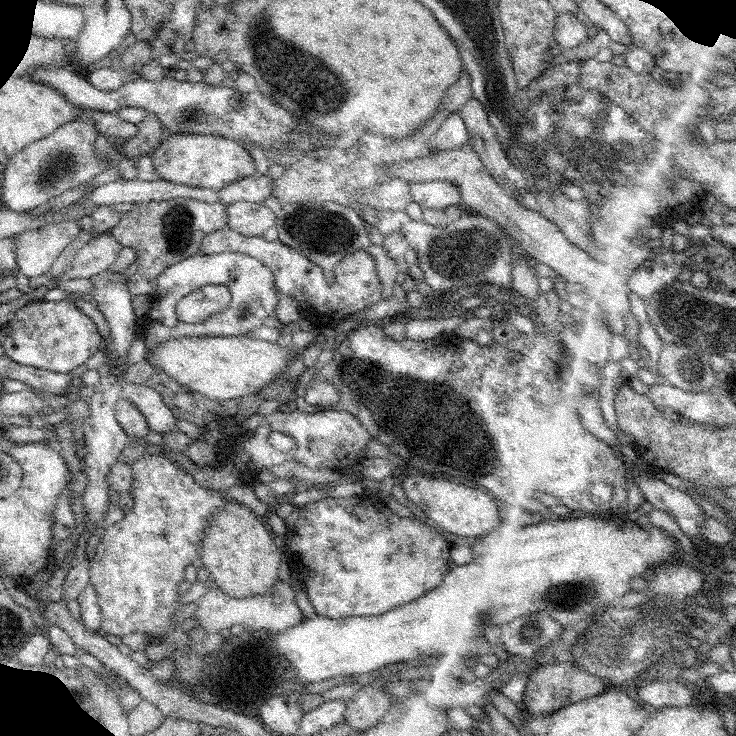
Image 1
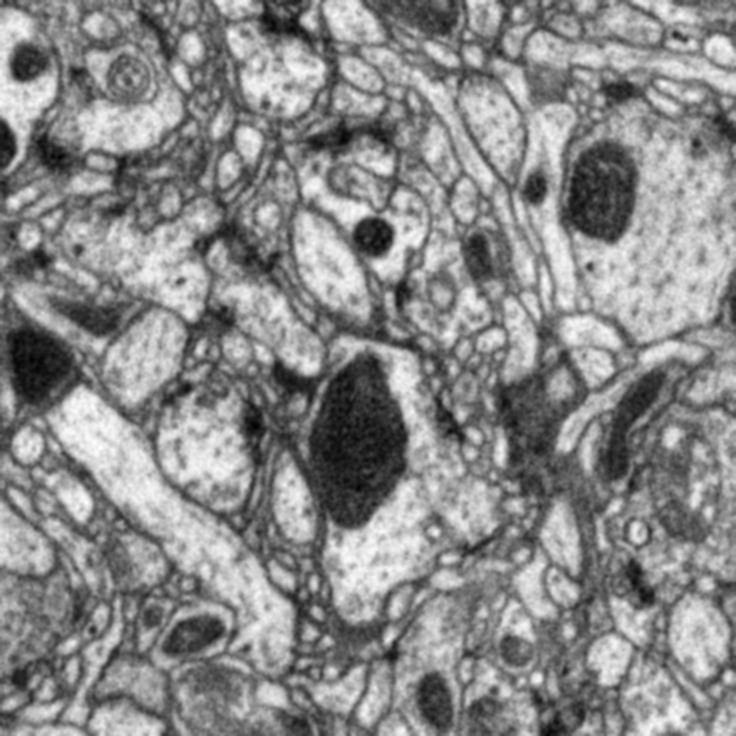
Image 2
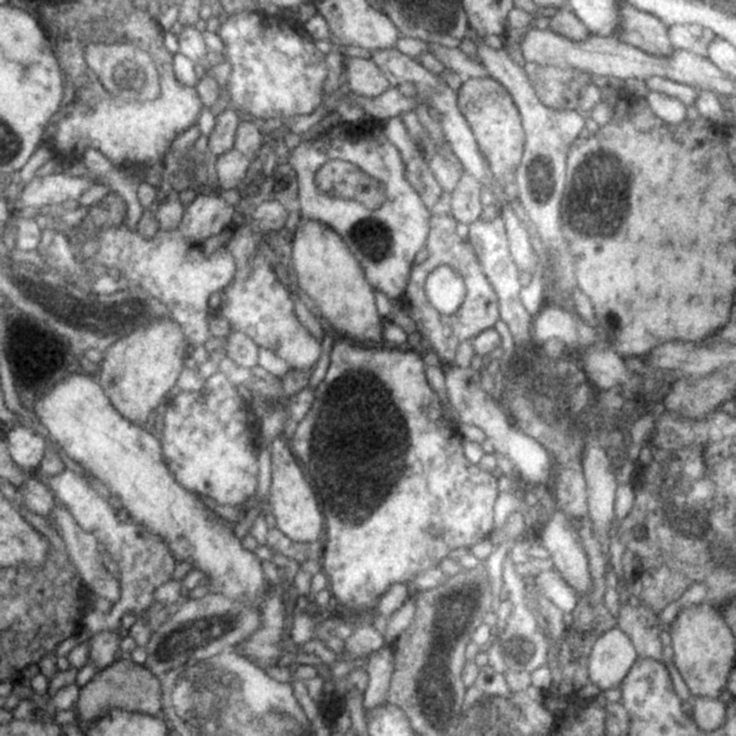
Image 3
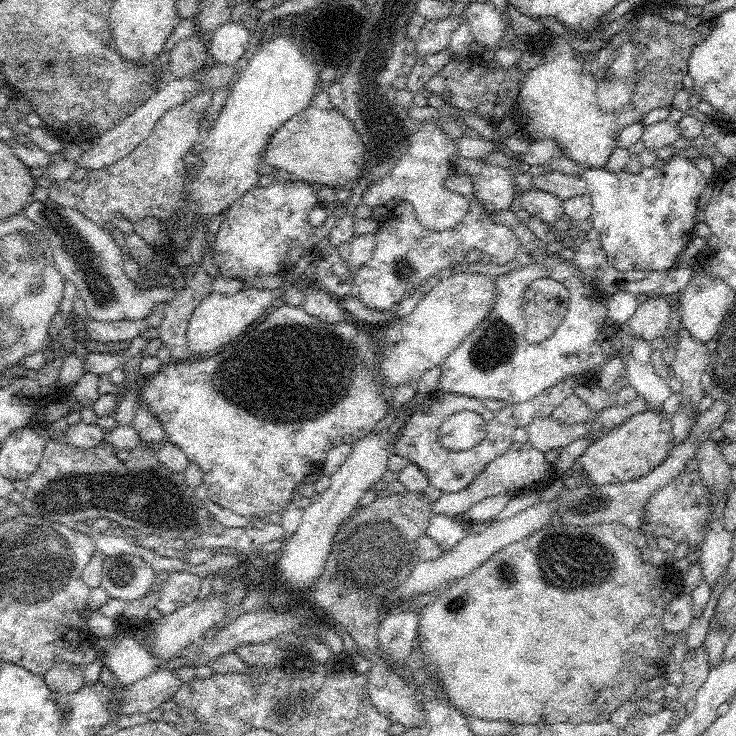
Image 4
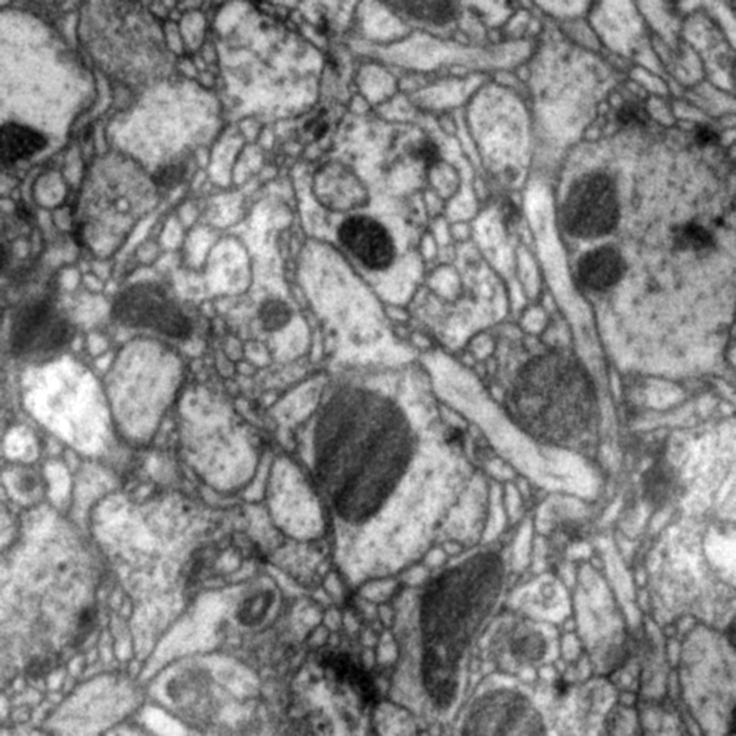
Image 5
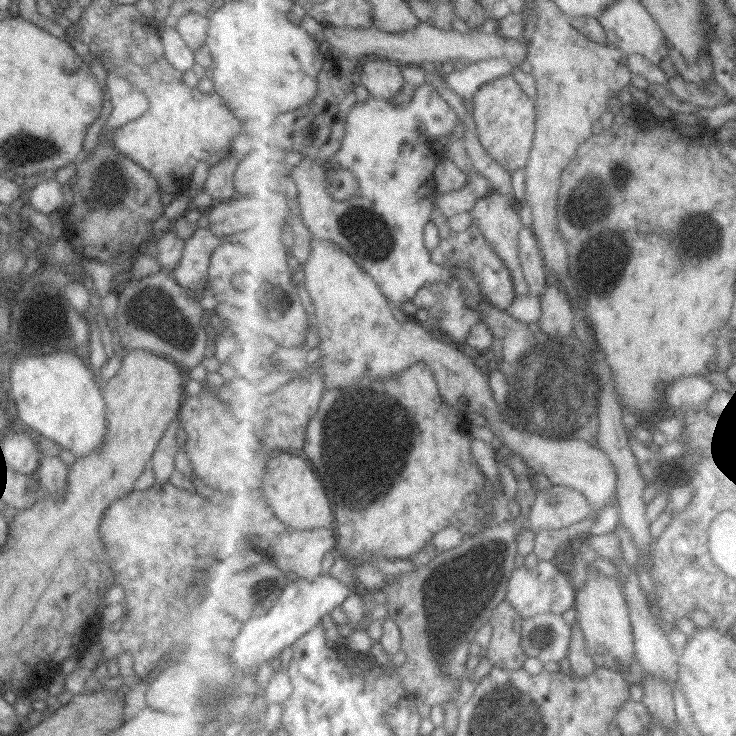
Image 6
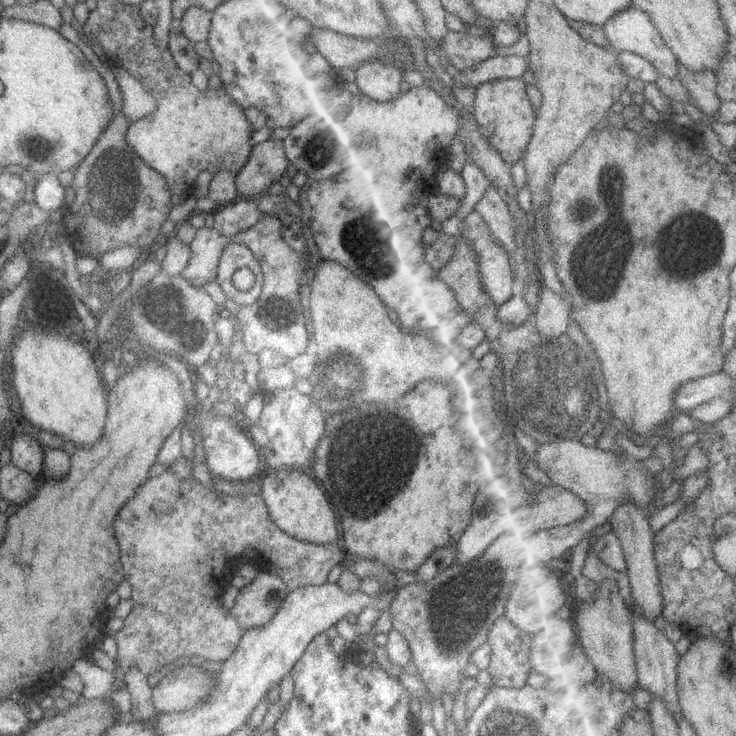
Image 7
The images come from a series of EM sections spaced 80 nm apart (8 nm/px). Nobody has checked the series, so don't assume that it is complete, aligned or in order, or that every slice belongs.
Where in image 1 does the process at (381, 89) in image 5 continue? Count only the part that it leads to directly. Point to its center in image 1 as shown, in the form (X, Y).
(98, 254)

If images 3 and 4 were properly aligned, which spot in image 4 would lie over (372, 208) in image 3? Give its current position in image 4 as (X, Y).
(526, 343)

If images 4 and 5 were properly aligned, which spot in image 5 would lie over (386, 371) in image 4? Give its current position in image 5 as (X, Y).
(374, 351)

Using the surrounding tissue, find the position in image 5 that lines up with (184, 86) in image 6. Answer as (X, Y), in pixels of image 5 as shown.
(185, 78)

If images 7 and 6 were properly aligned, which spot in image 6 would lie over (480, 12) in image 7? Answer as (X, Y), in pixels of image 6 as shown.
(484, 11)

